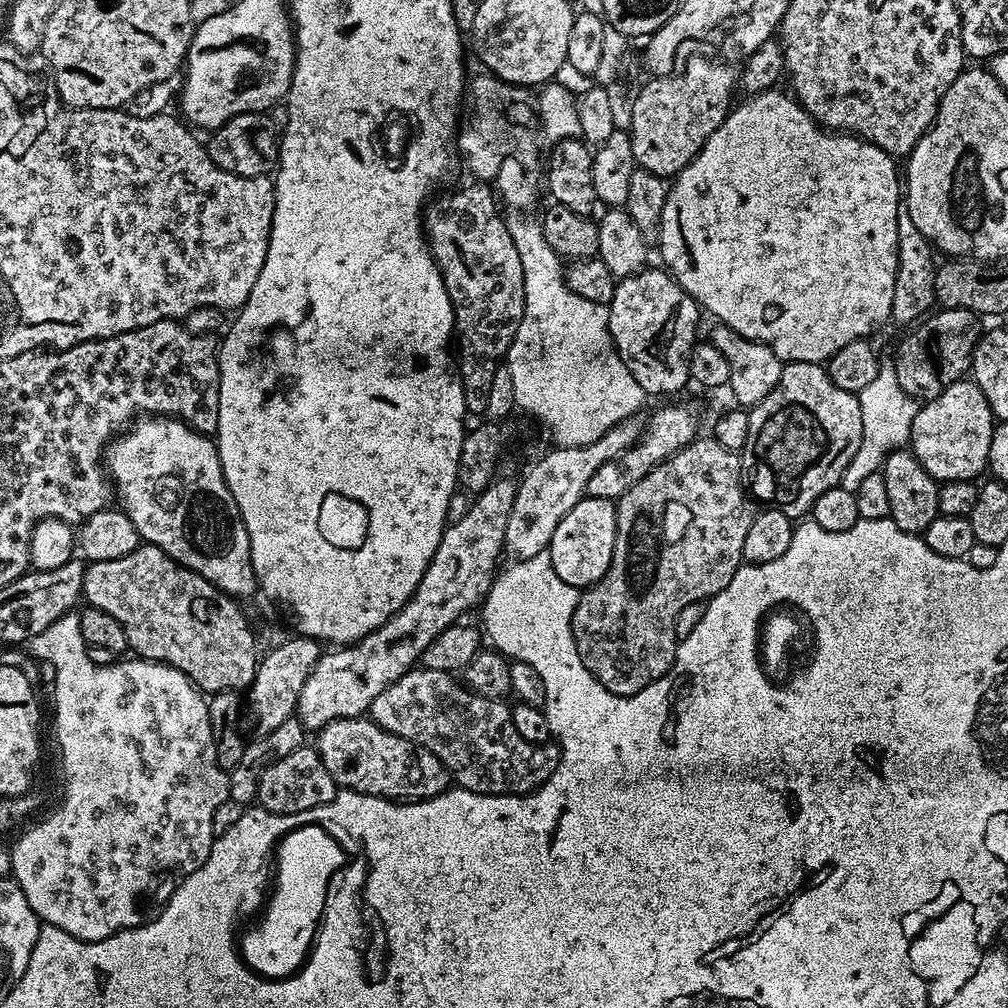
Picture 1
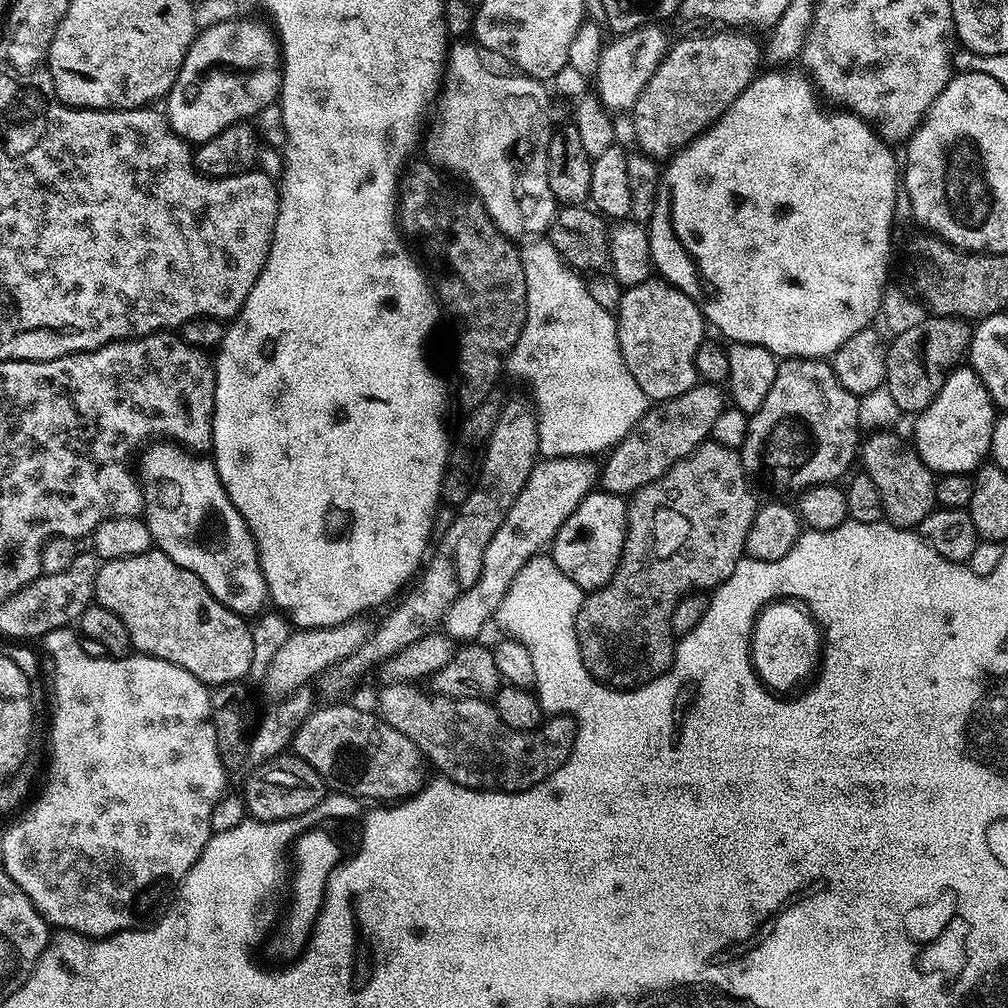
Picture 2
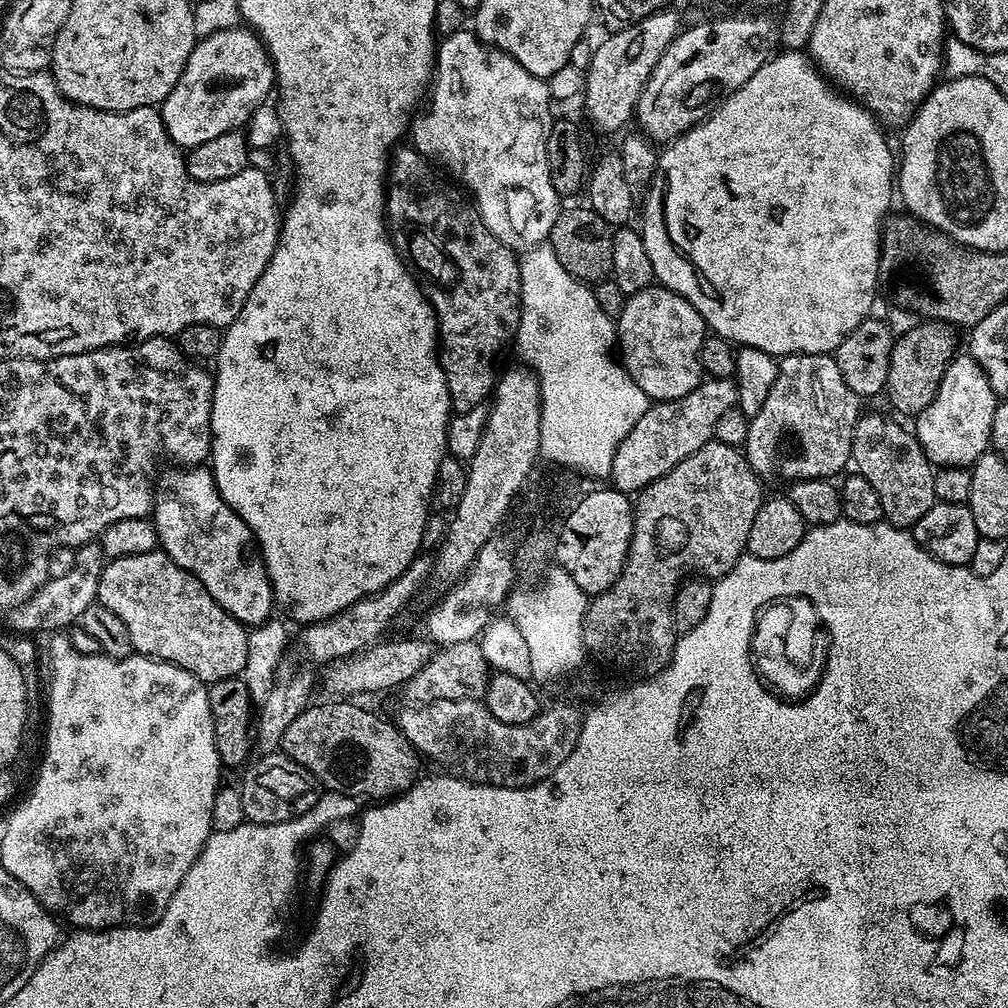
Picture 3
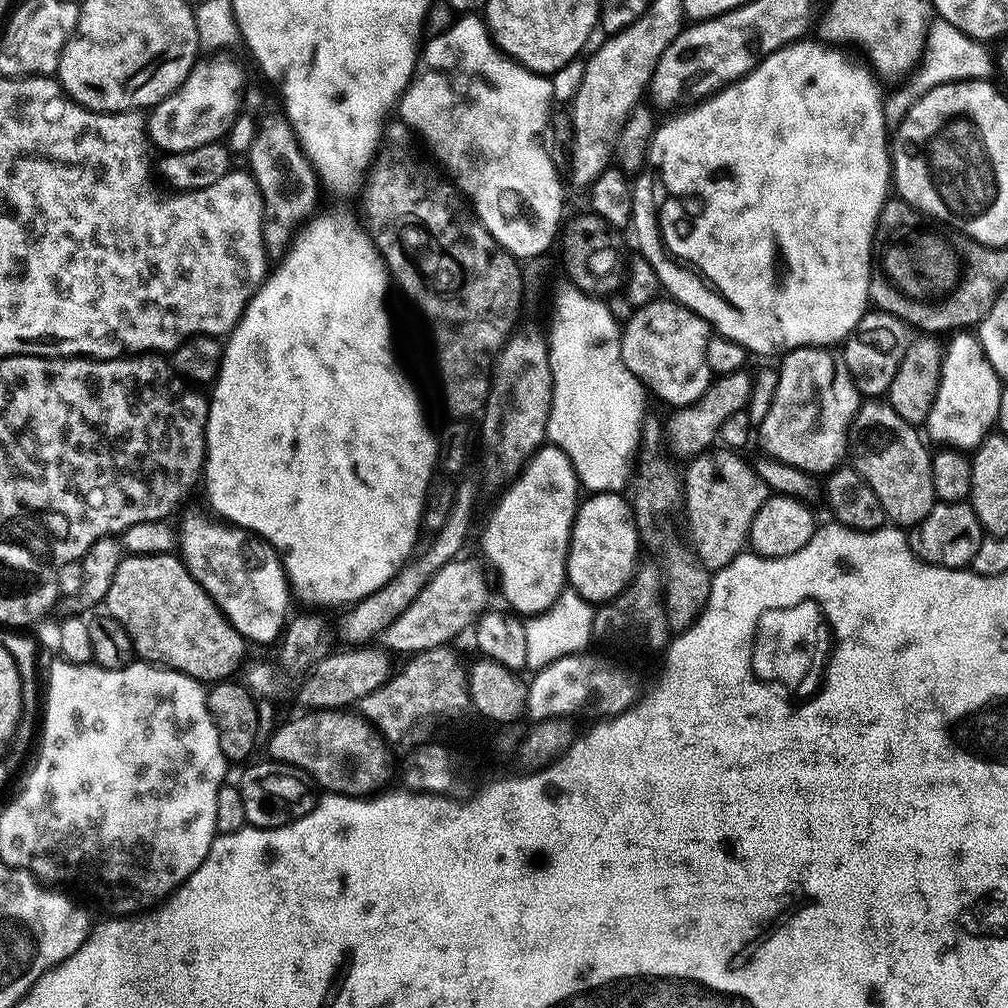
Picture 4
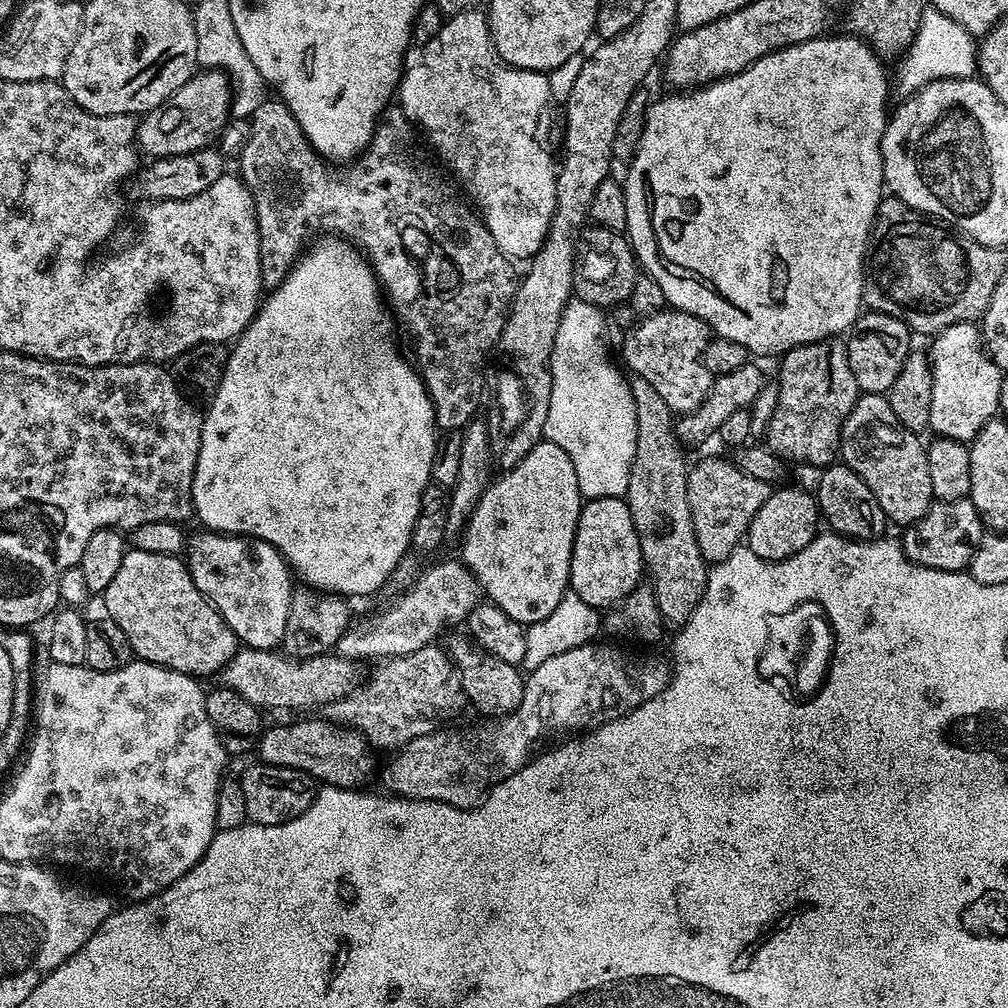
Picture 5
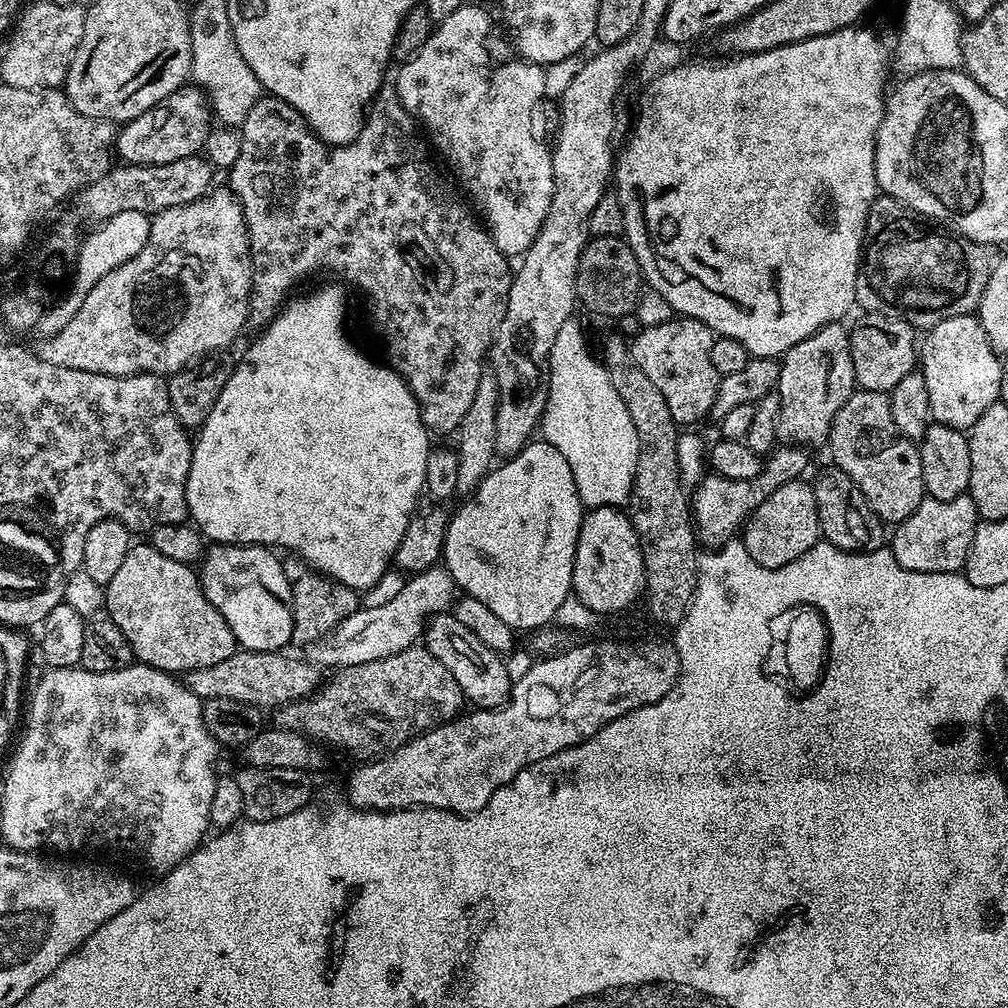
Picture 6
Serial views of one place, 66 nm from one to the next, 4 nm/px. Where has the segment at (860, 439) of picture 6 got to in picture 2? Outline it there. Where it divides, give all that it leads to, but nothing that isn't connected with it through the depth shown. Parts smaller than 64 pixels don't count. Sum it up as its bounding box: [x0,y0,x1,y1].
[863,430,937,530]

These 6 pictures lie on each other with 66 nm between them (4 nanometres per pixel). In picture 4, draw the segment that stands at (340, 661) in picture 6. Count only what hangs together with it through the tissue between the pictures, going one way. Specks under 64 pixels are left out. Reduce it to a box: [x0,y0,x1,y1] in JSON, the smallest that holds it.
[382,558,488,654]

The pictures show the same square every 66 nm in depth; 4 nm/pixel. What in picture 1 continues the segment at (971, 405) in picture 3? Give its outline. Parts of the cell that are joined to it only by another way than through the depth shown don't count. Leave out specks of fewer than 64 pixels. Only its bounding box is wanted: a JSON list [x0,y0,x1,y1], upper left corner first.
[910,378,994,482]

